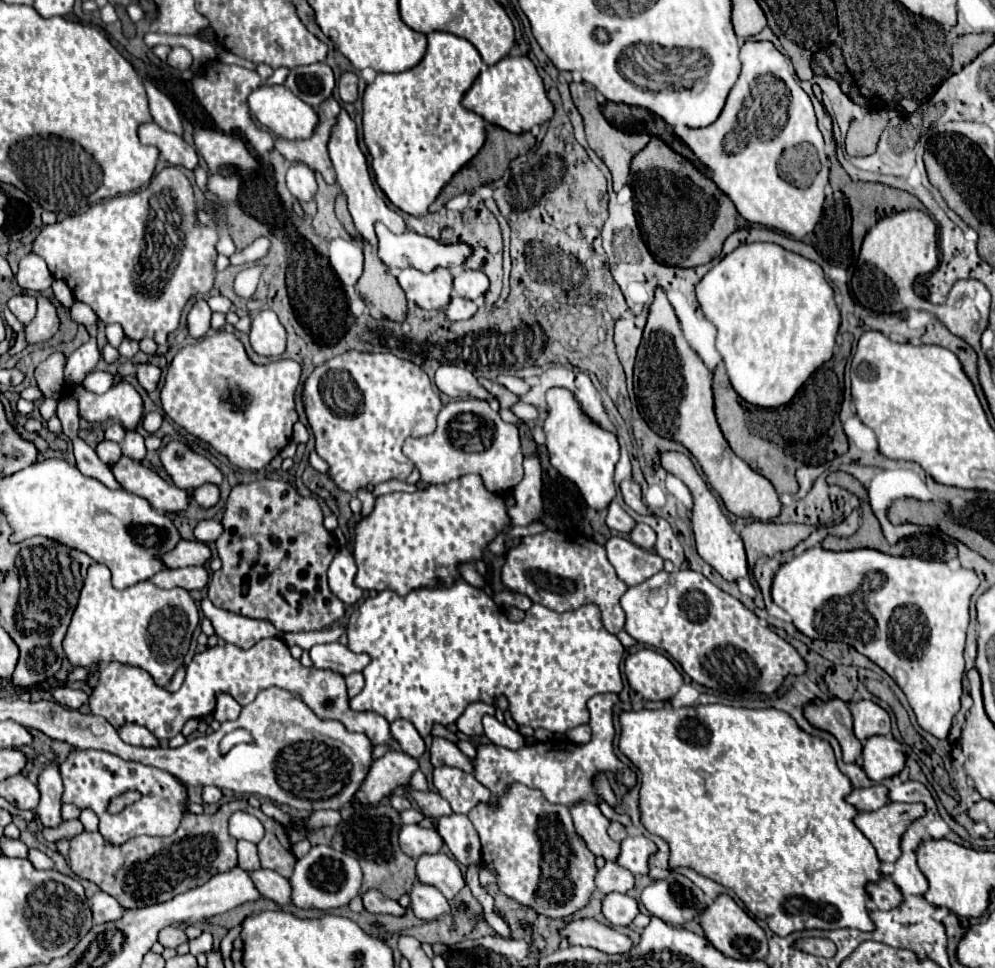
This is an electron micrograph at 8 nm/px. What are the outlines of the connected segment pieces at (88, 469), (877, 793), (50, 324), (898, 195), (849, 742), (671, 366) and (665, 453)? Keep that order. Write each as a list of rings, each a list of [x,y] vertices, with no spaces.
[[[79,436],[73,438],[71,442],[73,442],[73,454],[75,454],[75,460],[77,460],[77,468],[81,470],[83,476],[95,478],[95,480],[103,482],[103,484],[109,486],[109,488],[121,488],[121,486],[115,482],[109,466],[103,464],[103,462],[97,458],[95,450],[93,450],[87,442],[83,442]]]
[[[875,784],[871,788],[859,788],[847,796],[847,802],[853,804],[859,812],[879,810],[881,806],[889,804],[889,790],[883,784]]]
[[[37,296],[37,314],[27,326],[23,326],[27,344],[49,340],[57,332],[57,328],[59,328],[59,318],[55,306],[47,298]]]
[[[837,160],[831,162],[831,174],[829,174],[829,182],[835,190],[841,190],[847,200],[849,200],[849,206],[851,206],[851,218],[853,218],[853,226],[851,226],[851,242],[855,248],[861,246],[867,230],[879,220],[877,214],[887,214],[887,212],[893,212],[893,210],[921,210],[925,214],[929,214],[923,206],[923,202],[919,198],[915,198],[913,194],[905,192],[905,190],[897,190],[897,188],[891,188],[891,186],[885,186],[885,184],[879,184],[879,182],[853,182],[847,172],[841,168],[841,164]]]
[[[815,700],[805,708],[805,716],[809,722],[821,730],[831,732],[837,742],[841,744],[843,750],[843,760],[847,764],[855,762],[861,756],[861,742],[853,734],[853,724],[851,724],[851,714],[849,706],[841,700],[829,700],[821,702]]]
[[[657,286],[635,360],[635,396],[639,412],[653,432],[681,442],[697,458],[707,482],[721,496],[731,514],[761,522],[773,520],[781,510],[777,492],[765,476],[751,470],[727,444],[715,416],[711,380],[711,370],[685,340],[665,290]]]
[[[659,450],[659,458],[661,458],[661,466],[675,474],[679,480],[683,480],[683,484],[689,488],[691,496],[693,496],[693,508],[691,508],[691,526],[693,526],[693,534],[695,534],[695,542],[697,542],[697,552],[699,556],[711,566],[715,568],[725,580],[733,582],[741,576],[747,576],[749,568],[747,568],[747,558],[745,558],[745,550],[743,550],[743,542],[739,538],[739,534],[731,528],[727,516],[721,512],[717,498],[711,494],[711,490],[707,490],[707,484],[703,482],[703,478],[697,474],[693,462],[681,454],[681,452],[671,452],[671,450]]]

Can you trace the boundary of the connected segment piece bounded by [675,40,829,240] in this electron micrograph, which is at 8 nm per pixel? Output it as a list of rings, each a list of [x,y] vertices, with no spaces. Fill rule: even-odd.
[[[747,40],[741,46],[741,64],[743,64],[743,68],[741,68],[739,80],[731,88],[727,102],[725,102],[725,108],[721,110],[719,118],[705,128],[689,128],[689,126],[679,124],[679,126],[675,126],[675,134],[693,150],[693,154],[707,168],[711,168],[713,182],[731,198],[731,202],[735,204],[735,208],[739,210],[739,214],[747,222],[763,224],[767,228],[777,228],[781,232],[791,234],[795,240],[801,240],[805,234],[809,234],[815,228],[815,224],[821,218],[827,172],[829,172],[829,160],[827,160],[825,150],[823,150],[821,132],[817,130],[813,104],[811,104],[809,96],[803,92],[803,88],[795,82],[793,66],[791,66],[789,58],[783,56],[771,42]],[[781,110],[787,112],[787,122],[779,128],[779,124],[775,122],[775,114],[779,116]],[[803,142],[811,142],[821,156],[821,170],[815,176],[815,180],[809,184],[809,188],[797,188],[777,174],[777,158],[781,156],[781,152],[789,146],[803,144]]]

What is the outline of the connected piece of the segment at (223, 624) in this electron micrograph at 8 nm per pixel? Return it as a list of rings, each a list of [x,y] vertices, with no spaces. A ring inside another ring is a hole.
[[[211,600],[201,602],[203,614],[211,620],[215,632],[229,644],[235,644],[239,648],[251,648],[263,638],[279,636],[275,626],[269,620],[257,620],[233,614],[229,610],[221,610],[211,604]]]

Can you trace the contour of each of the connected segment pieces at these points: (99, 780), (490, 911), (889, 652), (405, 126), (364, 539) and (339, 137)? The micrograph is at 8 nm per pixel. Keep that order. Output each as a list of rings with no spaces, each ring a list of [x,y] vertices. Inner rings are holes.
[[[73,750],[59,770],[65,786],[61,800],[77,804],[81,810],[95,810],[99,816],[99,832],[113,844],[121,844],[139,834],[169,836],[173,830],[177,830],[183,818],[183,810],[187,808],[187,788],[179,784],[175,776],[153,766],[127,762],[103,750]],[[127,790],[139,790],[143,794],[141,800],[147,804],[131,804],[125,806],[119,814],[111,814],[107,810],[111,798],[117,798]]]
[[[477,866],[467,868],[465,880],[473,892],[473,896],[482,904],[483,916],[487,924],[503,937],[509,937],[510,929],[506,923],[495,913],[493,898],[484,890],[477,880]]]
[[[819,546],[783,564],[775,574],[771,594],[773,602],[791,616],[793,626],[805,636],[845,642],[881,666],[905,692],[919,726],[937,738],[947,738],[951,720],[959,712],[969,598],[977,586],[979,578],[971,570],[951,570],[945,562],[927,562],[915,556],[889,556],[877,550],[831,552]]]
[[[449,32],[427,34],[427,52],[423,60],[399,74],[377,74],[363,92],[363,138],[373,158],[373,172],[379,188],[399,210],[423,216],[451,176],[465,166],[485,142],[485,122],[475,112],[461,106],[461,96],[471,88],[481,72],[483,60],[475,46]]]
[[[479,474],[449,484],[427,486],[413,494],[393,492],[375,498],[373,512],[355,524],[355,584],[361,590],[395,590],[405,596],[415,588],[449,588],[461,578],[459,566],[483,560],[487,546],[511,528],[505,502],[489,492]]]
[[[341,110],[339,114],[339,122],[335,124],[333,128],[333,134],[331,134],[331,140],[329,140],[329,156],[331,156],[331,162],[333,162],[333,168],[337,172],[337,184],[341,186],[343,194],[347,196],[347,202],[349,202],[349,212],[353,216],[353,222],[355,222],[355,228],[357,232],[363,236],[363,240],[373,248],[377,250],[377,236],[375,236],[375,222],[383,222],[391,232],[397,232],[397,234],[403,234],[407,232],[407,224],[403,222],[403,218],[391,210],[383,198],[375,192],[375,186],[371,182],[371,174],[369,174],[369,166],[367,166],[367,158],[365,154],[361,152],[359,148],[359,140],[357,140],[357,126],[355,122],[347,116],[345,110]]]

